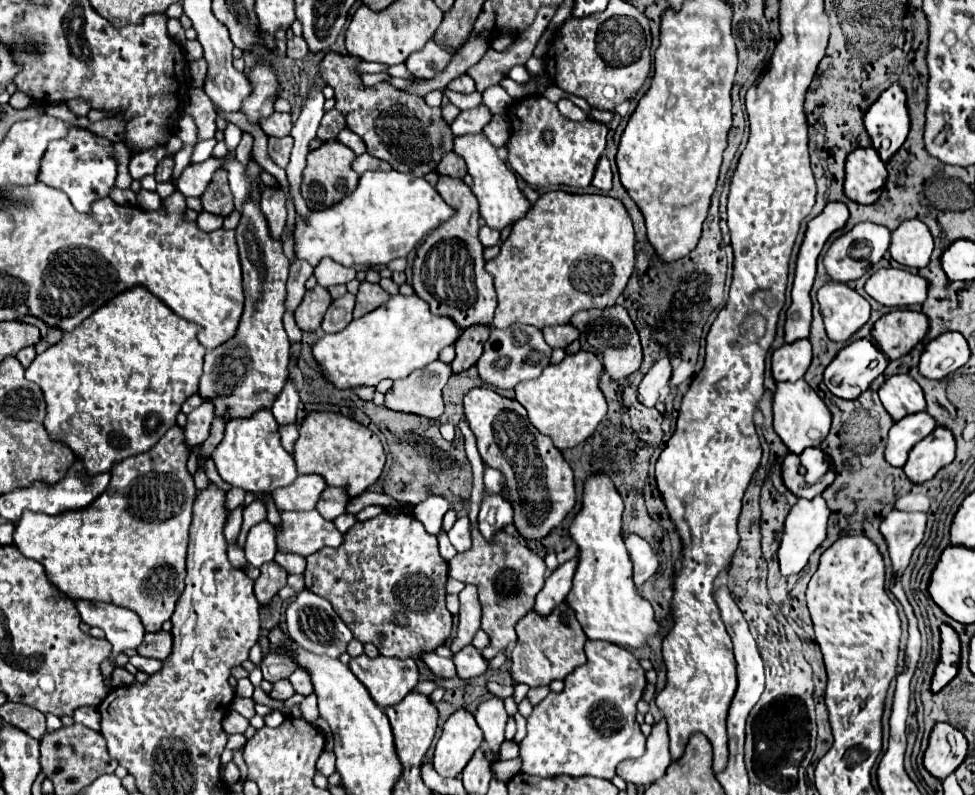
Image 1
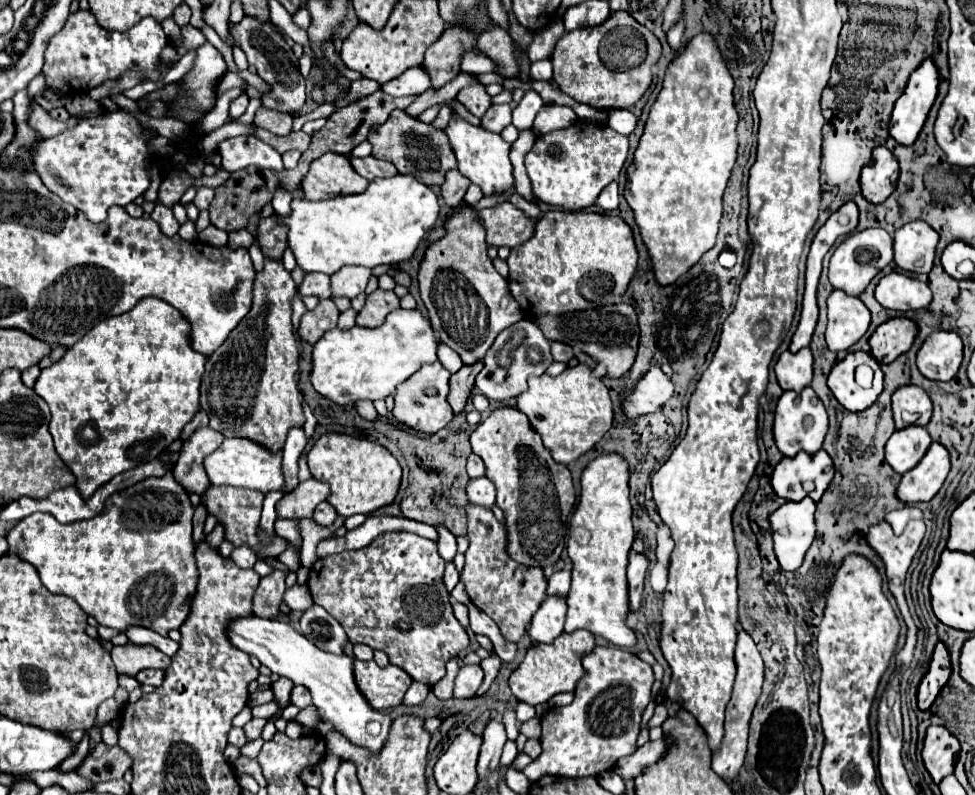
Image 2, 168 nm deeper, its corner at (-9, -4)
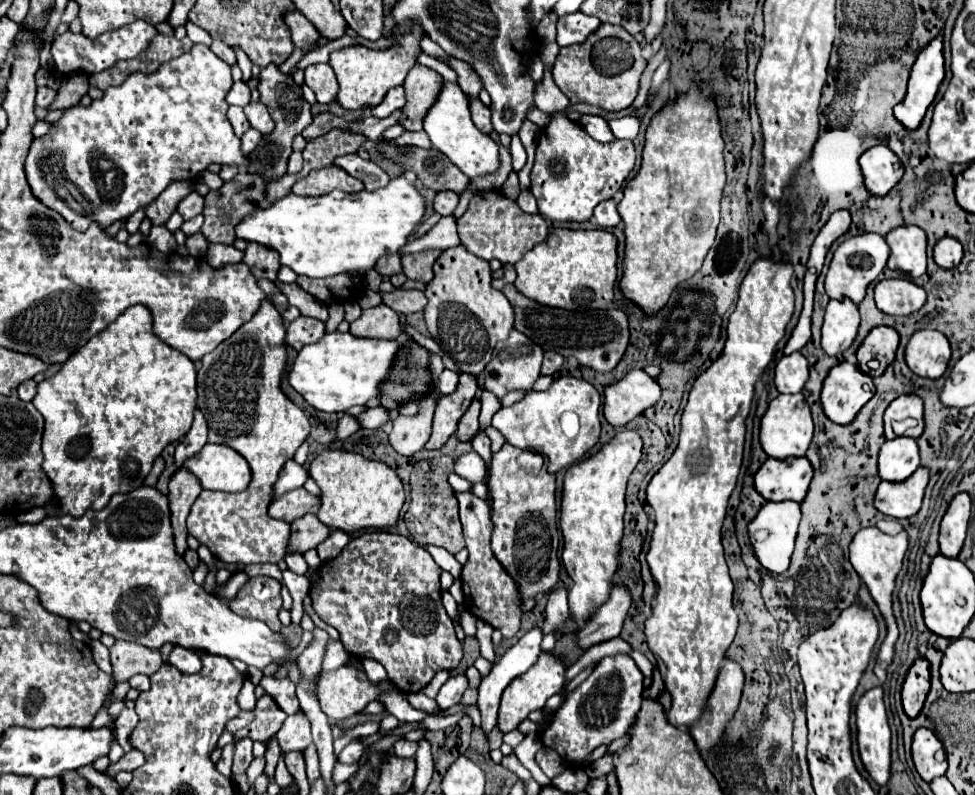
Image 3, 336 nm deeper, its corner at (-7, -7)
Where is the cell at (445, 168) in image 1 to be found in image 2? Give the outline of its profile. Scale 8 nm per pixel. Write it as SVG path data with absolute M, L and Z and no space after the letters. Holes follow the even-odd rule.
M451 170L447 176L445 176L445 182L441 186L441 196L445 200L445 204L449 208L455 208L463 202L463 196L469 188L469 180L459 172L459 170Z

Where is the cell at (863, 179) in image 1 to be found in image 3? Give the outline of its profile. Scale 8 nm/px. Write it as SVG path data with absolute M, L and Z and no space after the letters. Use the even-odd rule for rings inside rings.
M885 145L867 149L861 155L861 171L865 177L865 187L871 195L887 195L903 175L903 165L899 157Z

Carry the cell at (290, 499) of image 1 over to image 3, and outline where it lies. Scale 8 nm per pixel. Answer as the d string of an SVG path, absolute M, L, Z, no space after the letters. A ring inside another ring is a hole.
M303 487L285 493L283 497L275 499L269 505L269 515L273 519L281 519L287 523L293 523L295 519L303 517L305 513L309 513L313 507L319 505L319 499L311 493L307 493Z

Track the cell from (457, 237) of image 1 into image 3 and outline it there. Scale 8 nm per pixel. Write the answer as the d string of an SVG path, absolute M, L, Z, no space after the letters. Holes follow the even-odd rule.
M465 245L445 249L433 265L435 277L427 283L427 307L425 323L435 343L453 359L459 371L479 375L491 359L495 345L509 337L513 329L513 305L505 299L503 291L491 285L491 267L485 259L475 257ZM457 303L467 309L445 309L445 305Z

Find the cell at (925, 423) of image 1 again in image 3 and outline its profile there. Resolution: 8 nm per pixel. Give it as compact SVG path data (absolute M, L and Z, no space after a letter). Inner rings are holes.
M897 437L893 441L885 441L879 451L879 477L885 481L905 481L919 463L919 447L915 439Z

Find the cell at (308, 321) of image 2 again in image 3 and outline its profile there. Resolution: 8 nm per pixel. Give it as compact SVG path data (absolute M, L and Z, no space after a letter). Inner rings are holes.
M297 317L293 323L287 327L287 345L293 349L303 349L309 343L317 343L325 335L325 323L313 317Z

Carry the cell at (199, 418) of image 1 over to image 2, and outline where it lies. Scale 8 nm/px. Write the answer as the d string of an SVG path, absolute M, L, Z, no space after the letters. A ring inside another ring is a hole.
M209 426L199 428L189 442L183 444L179 460L173 468L175 480L185 488L187 494L203 494L211 484L207 480L207 472L203 472L203 458L219 448L223 436Z

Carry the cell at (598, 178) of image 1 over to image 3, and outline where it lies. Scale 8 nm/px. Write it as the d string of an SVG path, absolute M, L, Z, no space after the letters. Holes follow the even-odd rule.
M607 199L605 203L597 205L593 217L601 229L611 229L611 227L617 227L621 223L621 215L619 215L617 203L613 199Z

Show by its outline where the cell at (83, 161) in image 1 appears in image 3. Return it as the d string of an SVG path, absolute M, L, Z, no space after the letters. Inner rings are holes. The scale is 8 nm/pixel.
M193 45L191 51L187 51L185 55L167 61L159 67L157 73L153 75L129 75L129 79L119 85L119 87L109 87L103 95L103 99L93 101L89 107L69 107L69 111L53 125L49 135L43 135L39 139L35 139L31 143L27 161L25 161L25 173L27 173L27 181L31 185L31 191L35 197L39 197L47 207L53 207L59 215L63 215L77 231L85 231L89 227L91 221L101 223L101 227L109 227L113 221L117 219L127 219L129 215L133 215L139 207L147 207L153 199L157 199L161 195L161 191L171 183L171 181L193 181L201 171L205 171L211 163L219 163L219 165L235 165L235 167L249 167L249 155L245 155L241 151L241 139L233 133L231 123L225 117L227 111L227 103L225 103L225 95L231 89L233 79L231 79L231 67L223 61L217 59L217 55L213 55L213 51L207 45Z

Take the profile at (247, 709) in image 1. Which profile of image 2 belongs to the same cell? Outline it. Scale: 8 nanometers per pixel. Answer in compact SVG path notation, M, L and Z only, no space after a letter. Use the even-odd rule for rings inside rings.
M249 720L245 726L243 726L243 732L245 732L245 738L247 738L247 742L251 742L251 740L257 740L259 736L261 736L261 730L263 730L263 726L267 724L267 720Z

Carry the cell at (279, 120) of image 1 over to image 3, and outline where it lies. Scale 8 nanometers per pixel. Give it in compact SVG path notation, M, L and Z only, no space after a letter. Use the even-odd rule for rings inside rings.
M249 103L247 107L245 107L245 115L247 115L247 119L249 119L249 123L251 123L251 127L255 127L257 131L261 131L261 133L269 133L269 131L273 131L273 119L271 119L271 115L269 115L269 109L263 105L263 103Z

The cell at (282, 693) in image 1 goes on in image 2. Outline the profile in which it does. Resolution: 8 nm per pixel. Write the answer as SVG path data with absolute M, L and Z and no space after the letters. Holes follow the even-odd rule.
M273 700L267 702L267 704L251 706L251 718L265 718L265 720L269 720L269 718L275 716L275 712L277 712L277 708L275 708L275 702Z

